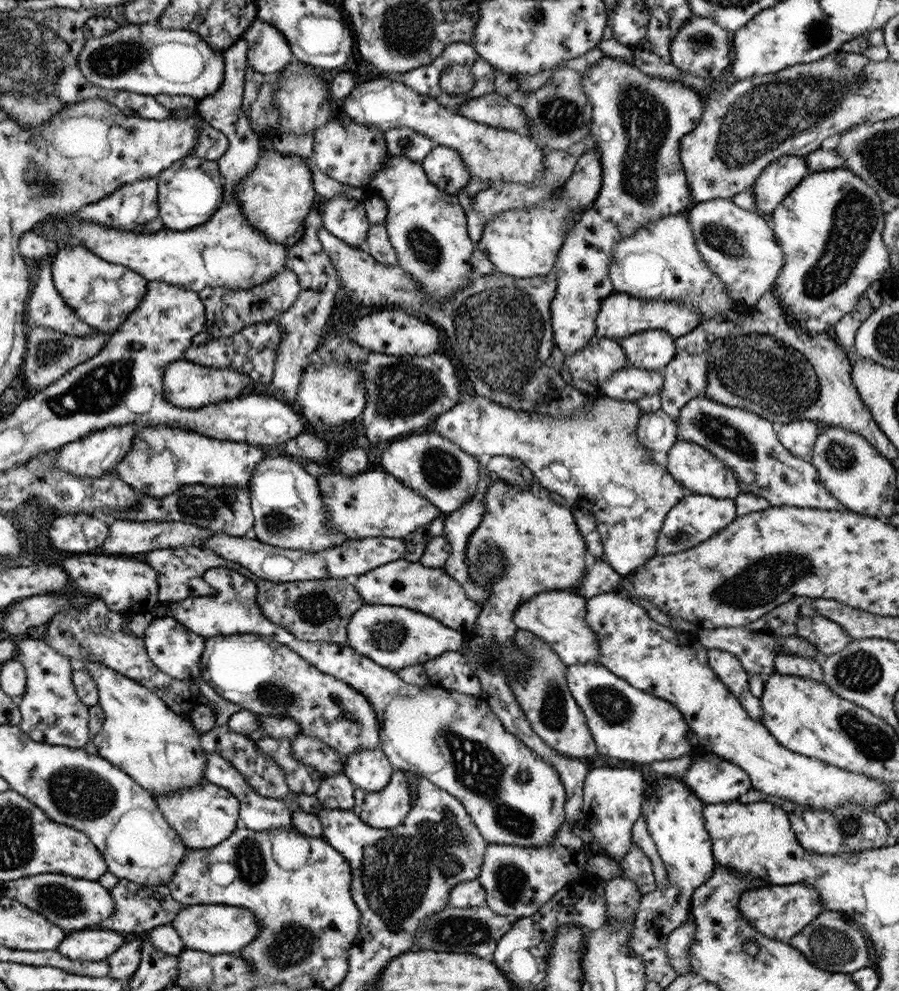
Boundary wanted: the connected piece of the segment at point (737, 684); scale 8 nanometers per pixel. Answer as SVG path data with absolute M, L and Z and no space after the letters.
M705 648L705 653L707 653L707 662L711 670L739 701L739 704L747 712L747 716L763 725L761 701L759 701L759 697L755 697L749 691L747 673L739 661L732 654L715 648Z

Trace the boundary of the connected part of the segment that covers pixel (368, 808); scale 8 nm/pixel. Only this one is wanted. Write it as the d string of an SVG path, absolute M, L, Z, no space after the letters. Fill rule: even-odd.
M393 768L383 790L365 792L356 788L353 791L353 806L349 811L355 813L363 823L387 830L402 824L410 808L411 794L407 780L401 770Z

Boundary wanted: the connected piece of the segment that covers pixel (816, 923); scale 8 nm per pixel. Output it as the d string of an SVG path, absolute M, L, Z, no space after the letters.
M824 911L815 919L811 920L795 936L789 938L789 947L801 952L803 958L814 968L819 968L827 973L855 972L859 968L873 966L871 962L871 944L867 942L867 934L852 923L847 923L839 918L837 912Z

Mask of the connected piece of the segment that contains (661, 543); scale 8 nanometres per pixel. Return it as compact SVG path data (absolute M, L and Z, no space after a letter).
M683 492L678 503L671 507L662 518L657 540L655 540L655 555L666 555L693 548L711 535L723 530L735 516L733 499L719 500L711 496Z

